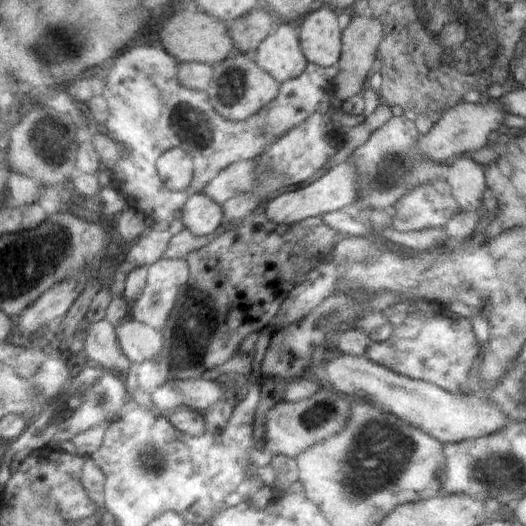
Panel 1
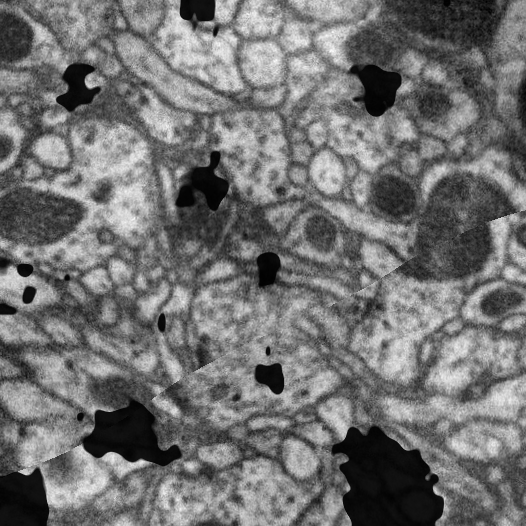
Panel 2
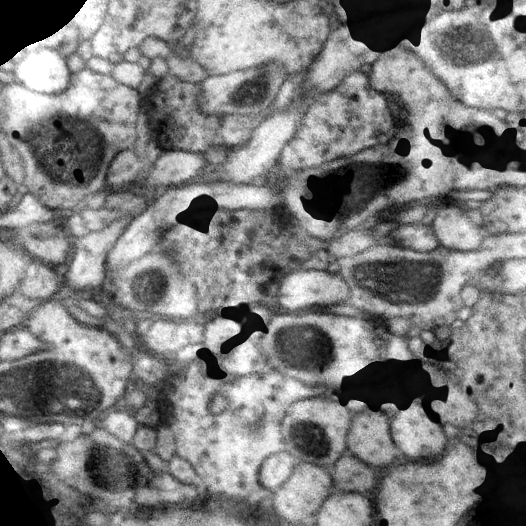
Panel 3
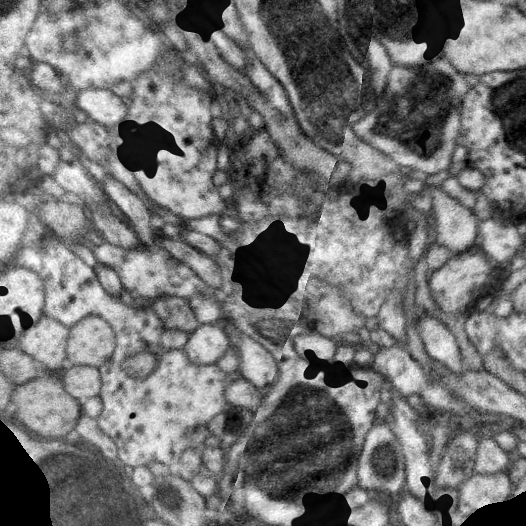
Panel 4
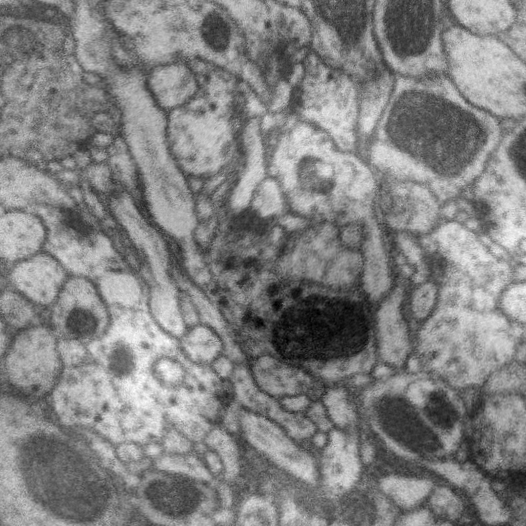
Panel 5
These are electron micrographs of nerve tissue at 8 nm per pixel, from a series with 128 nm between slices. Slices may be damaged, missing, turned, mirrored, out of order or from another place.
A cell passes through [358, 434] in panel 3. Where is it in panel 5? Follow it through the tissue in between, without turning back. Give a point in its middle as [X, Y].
[39, 278]

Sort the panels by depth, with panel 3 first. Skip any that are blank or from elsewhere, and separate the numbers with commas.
3, 1, 5, 4, 2

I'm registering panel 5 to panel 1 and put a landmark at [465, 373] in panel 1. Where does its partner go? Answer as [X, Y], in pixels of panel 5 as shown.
[340, 70]

